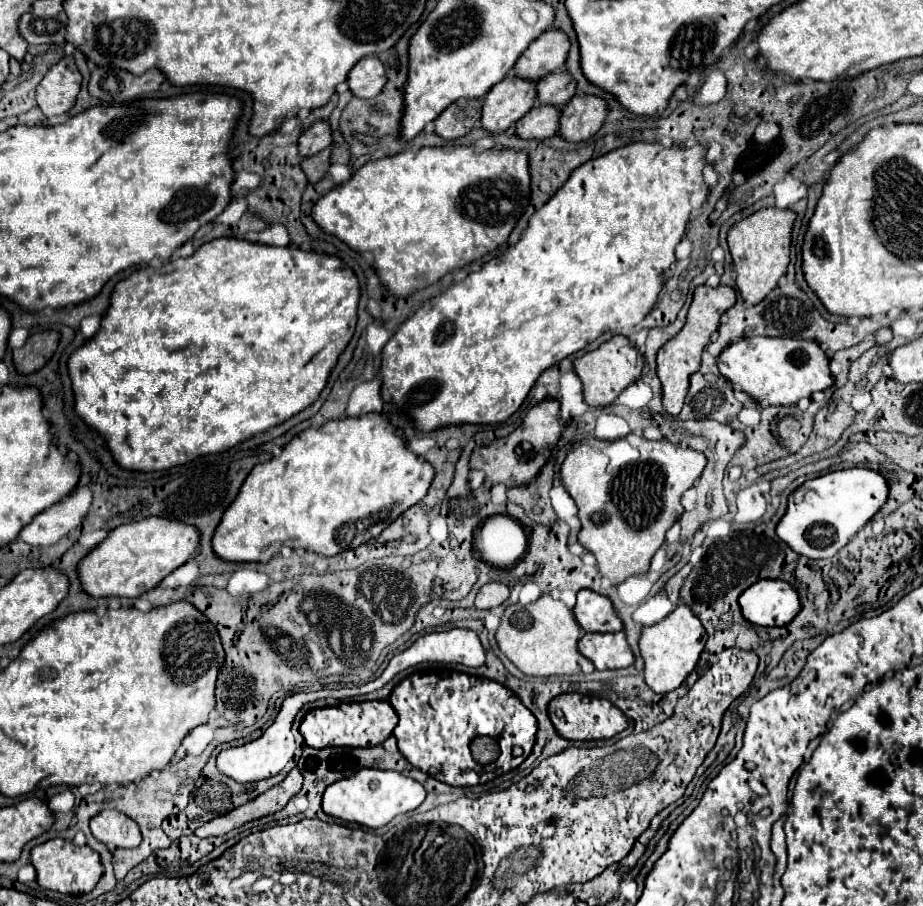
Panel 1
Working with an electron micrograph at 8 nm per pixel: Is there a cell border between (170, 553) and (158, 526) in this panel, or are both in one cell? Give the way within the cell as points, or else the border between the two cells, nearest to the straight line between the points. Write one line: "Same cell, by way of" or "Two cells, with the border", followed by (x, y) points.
Same cell, by way of (161, 540)

